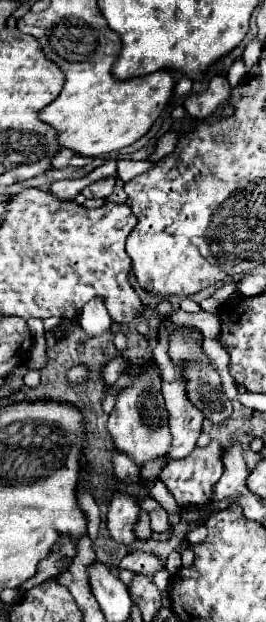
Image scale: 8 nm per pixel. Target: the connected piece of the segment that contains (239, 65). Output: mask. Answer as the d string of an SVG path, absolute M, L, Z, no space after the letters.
M238 57L238 59L234 59L234 61L232 61L230 71L228 71L228 81L230 81L230 85L232 85L232 87L236 87L236 85L244 79L244 75L246 75L244 59L242 59L242 57Z

